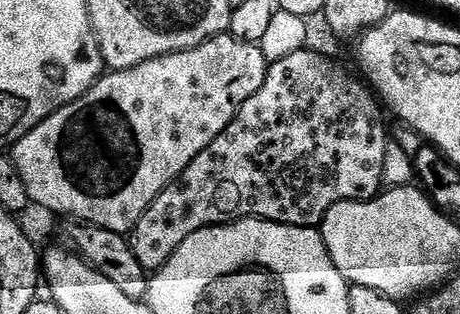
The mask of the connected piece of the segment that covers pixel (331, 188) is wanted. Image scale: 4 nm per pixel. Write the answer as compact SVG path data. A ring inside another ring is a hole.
M303 49L282 60L271 62L266 72L264 85L260 85L260 89L256 89L256 93L252 93L252 97L248 97L248 101L244 101L244 105L238 110L236 117L228 125L228 129L224 129L224 133L220 133L220 137L216 137L216 141L212 141L212 145L208 145L208 149L201 151L192 160L188 169L184 169L181 177L166 186L158 194L156 201L152 201L152 205L148 205L148 209L128 235L132 253L136 253L136 261L140 261L140 265L148 273L160 270L174 256L176 249L184 240L205 227L229 223L236 219L267 219L289 227L318 227L328 213L328 209L332 209L332 205L375 199L383 190L384 153L388 146L388 138L386 139L386 127L382 124L383 108L380 106L375 92L361 78L353 79L336 60L329 59L328 56L321 55L318 51L310 50Z

